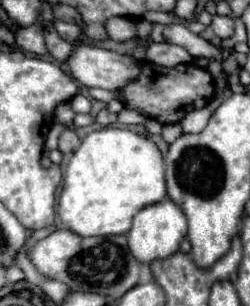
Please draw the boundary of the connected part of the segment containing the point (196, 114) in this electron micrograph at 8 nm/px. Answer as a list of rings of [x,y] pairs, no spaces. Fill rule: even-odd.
[[[226,87],[224,89],[224,93],[220,95],[220,97],[214,97],[212,101],[210,101],[210,105],[208,107],[202,107],[202,109],[196,109],[196,111],[192,111],[192,113],[188,113],[180,123],[182,123],[182,129],[184,129],[184,133],[198,133],[198,131],[202,131],[204,129],[204,125],[208,123],[208,119],[210,119],[210,115],[212,115],[212,111],[224,101],[224,99],[228,99],[232,95],[232,91],[230,91],[230,87]]]

